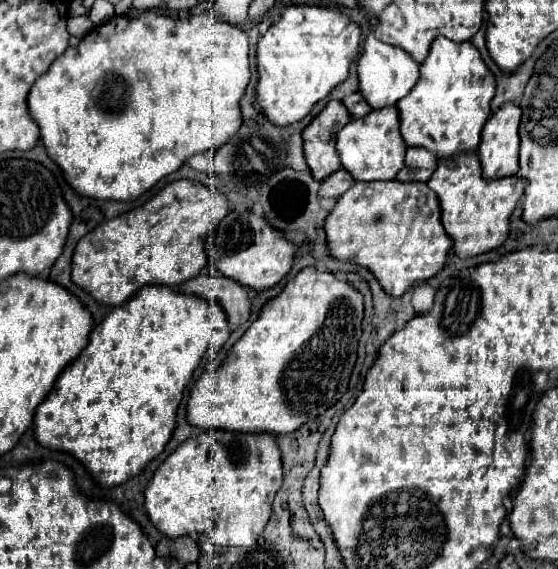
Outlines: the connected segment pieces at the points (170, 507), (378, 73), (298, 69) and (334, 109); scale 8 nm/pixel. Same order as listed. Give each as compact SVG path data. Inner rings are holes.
M204 431L176 447L144 491L150 521L168 537L210 533L218 545L254 545L282 483L282 455L274 435Z
M372 33L366 37L362 57L358 61L358 75L360 75L360 93L366 97L372 109L382 109L396 105L404 95L412 91L416 81L420 79L420 65L400 47L384 45Z
M288 5L278 23L274 23L258 41L258 87L256 99L264 111L264 115L274 125L292 125L302 121L312 107L324 99L336 85L346 81L350 63L358 55L358 45L362 39L362 31L358 23L350 17L344 17L338 9L320 7L320 5Z
M328 101L324 111L304 129L304 155L318 181L340 169L340 155L336 155L336 133L352 119L342 101Z

